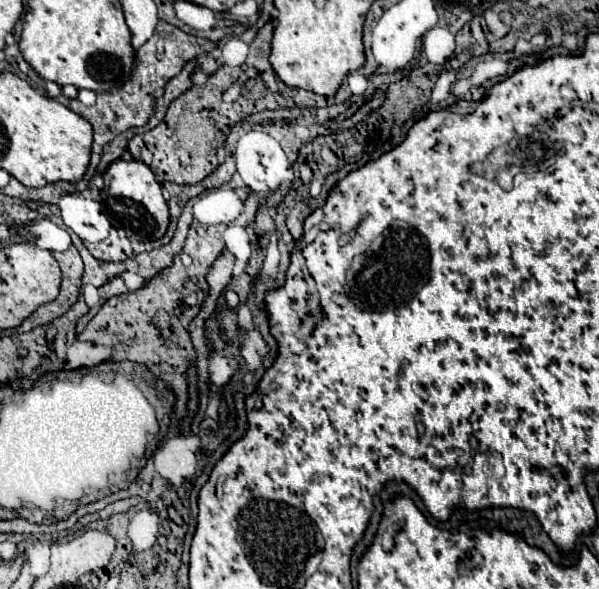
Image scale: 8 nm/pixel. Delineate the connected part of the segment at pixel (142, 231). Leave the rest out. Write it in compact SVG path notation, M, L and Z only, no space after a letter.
M115 160L109 164L103 180L105 188L101 198L105 204L105 216L109 216L113 228L123 230L129 238L135 238L139 242L159 240L165 234L169 226L169 208L163 200L161 184L157 184L147 164L137 160Z

